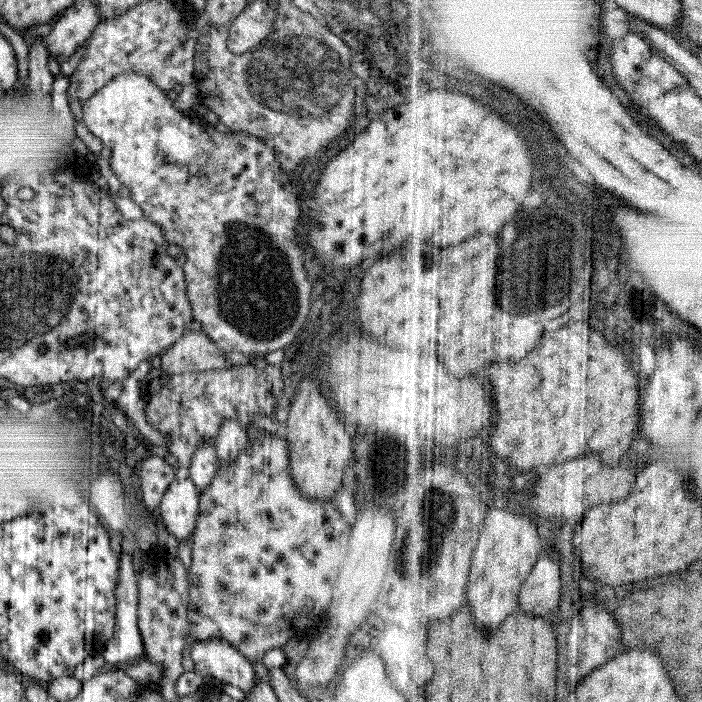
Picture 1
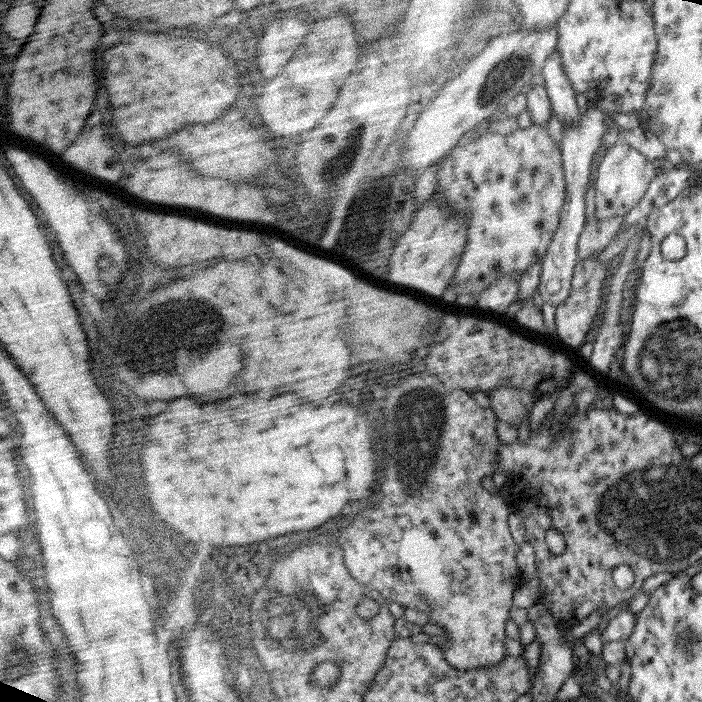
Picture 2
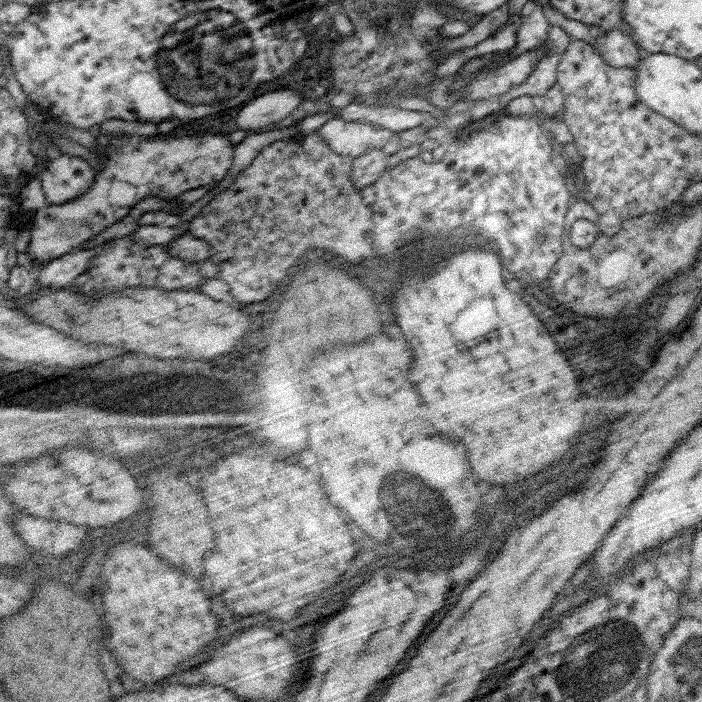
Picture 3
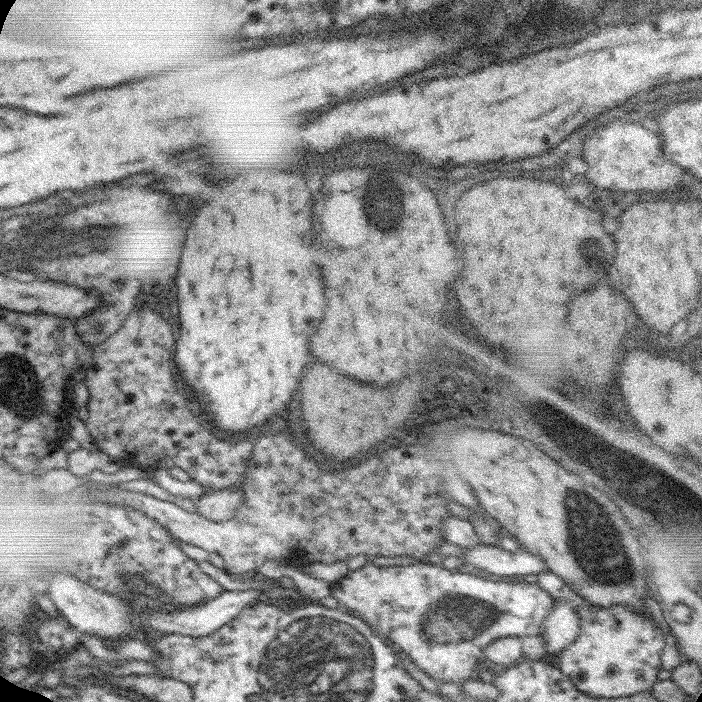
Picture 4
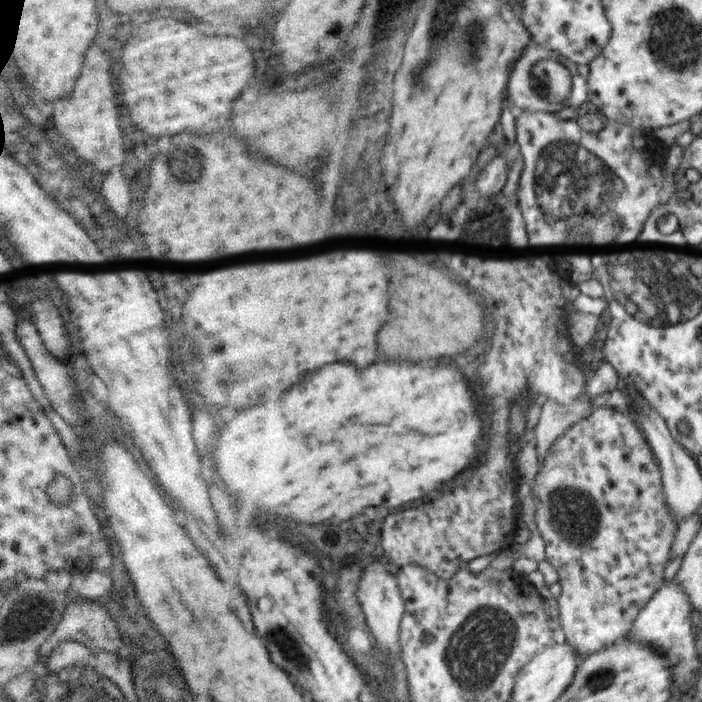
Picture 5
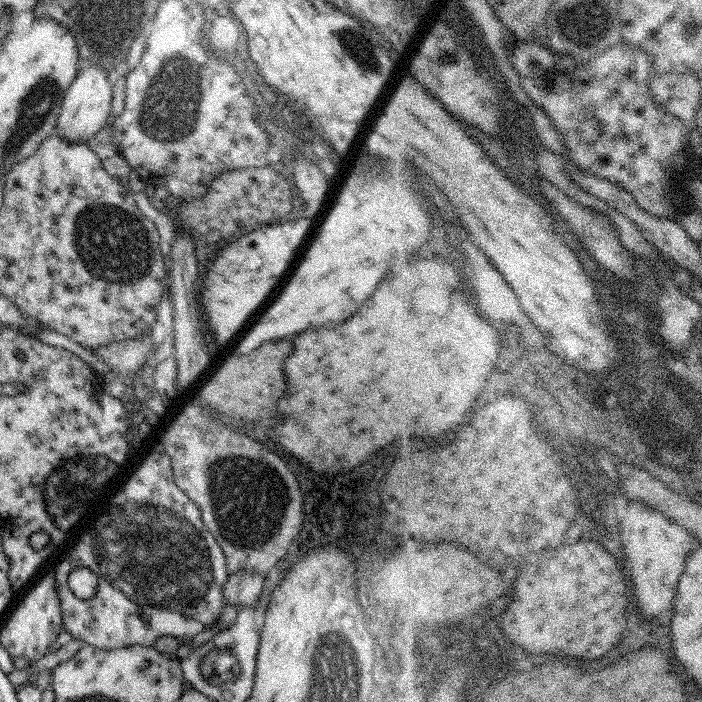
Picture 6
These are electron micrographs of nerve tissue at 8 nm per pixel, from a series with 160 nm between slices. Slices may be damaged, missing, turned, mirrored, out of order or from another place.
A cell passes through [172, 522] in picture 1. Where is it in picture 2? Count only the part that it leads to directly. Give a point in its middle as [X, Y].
[580, 141]

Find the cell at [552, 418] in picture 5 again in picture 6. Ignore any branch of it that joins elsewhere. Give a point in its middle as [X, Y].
[124, 357]

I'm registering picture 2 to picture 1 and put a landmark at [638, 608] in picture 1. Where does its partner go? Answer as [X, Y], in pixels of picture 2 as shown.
[178, 17]

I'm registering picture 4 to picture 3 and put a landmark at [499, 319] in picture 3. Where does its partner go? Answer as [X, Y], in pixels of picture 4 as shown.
[210, 297]

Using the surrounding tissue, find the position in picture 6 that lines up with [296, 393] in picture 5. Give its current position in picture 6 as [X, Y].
[379, 275]

